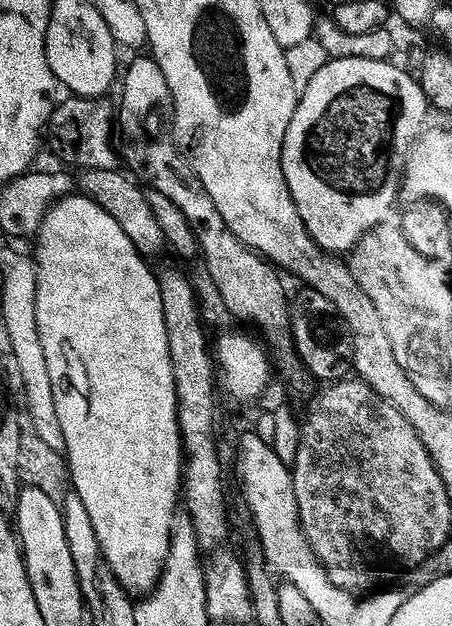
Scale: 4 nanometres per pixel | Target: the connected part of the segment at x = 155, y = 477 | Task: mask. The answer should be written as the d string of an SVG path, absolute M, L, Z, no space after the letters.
M70 192L64 198L53 203L53 207L43 216L41 227L36 232L35 243L37 242L37 254L35 253L35 261L37 263L37 287L35 288L35 324L39 328L39 344L43 344L43 360L47 360L47 376L51 376L51 396L55 400L55 416L59 416L59 428L63 432L63 444L65 445L64 459L68 462L69 480L71 483L72 493L75 498L82 502L87 514L91 518L91 525L95 530L95 538L98 541L101 549L101 557L112 572L119 580L119 584L124 586L126 591L134 592L133 590L143 590L149 592L157 585L158 578L161 575L162 566L165 556L168 552L169 536L175 521L173 515L173 504L178 503L179 491L183 486L183 447L181 445L181 429L177 427L177 389L175 388L175 380L173 379L173 369L171 368L171 352L167 344L167 324L163 318L163 300L161 299L161 284L158 275L153 274L153 270L148 266L146 255L140 254L137 251L135 244L131 242L131 236L127 236L127 232L119 226L119 220L115 220L115 216L111 216L103 209L96 200L90 198L84 192Z

